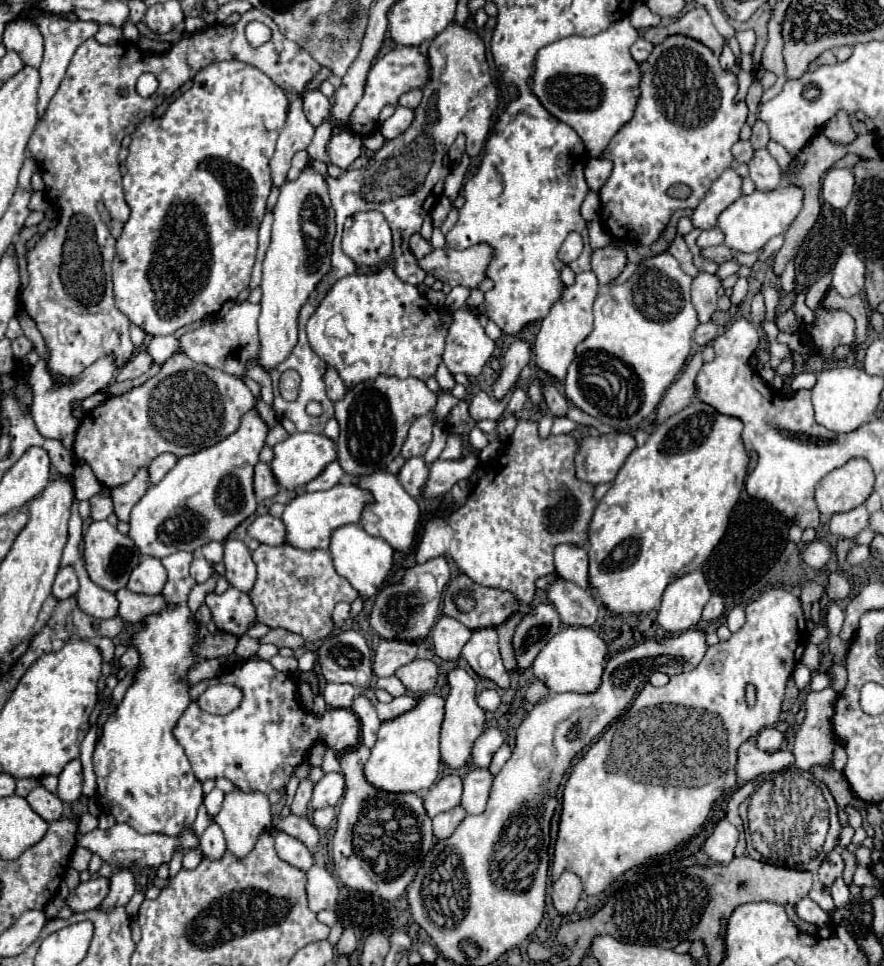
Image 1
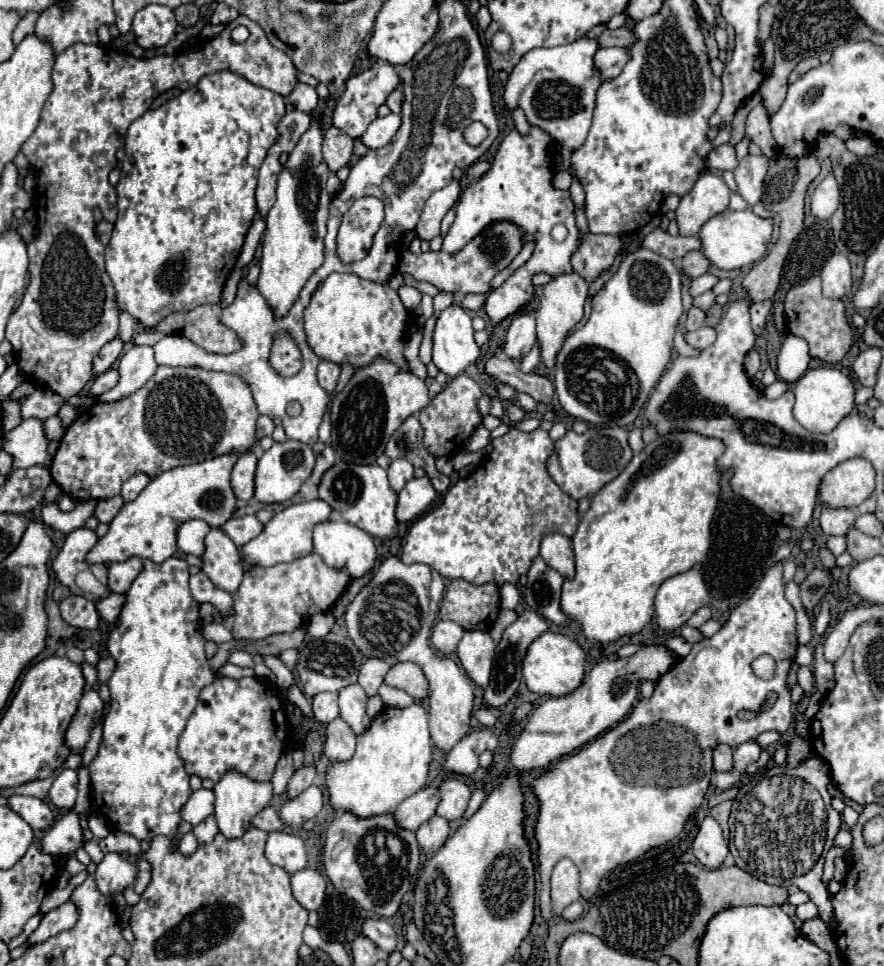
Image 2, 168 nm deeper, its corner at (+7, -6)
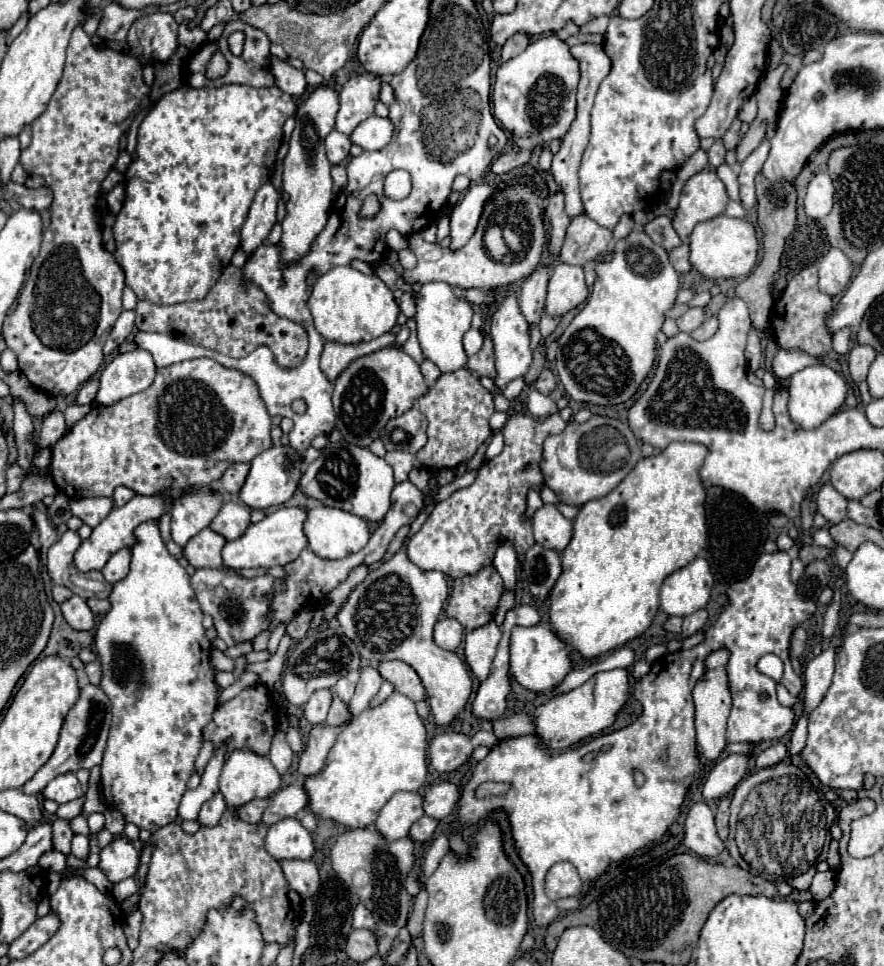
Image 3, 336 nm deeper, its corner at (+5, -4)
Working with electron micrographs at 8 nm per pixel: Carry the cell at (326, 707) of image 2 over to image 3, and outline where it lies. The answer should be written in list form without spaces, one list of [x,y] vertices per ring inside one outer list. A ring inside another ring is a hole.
[[[316,690],[310,700],[304,704],[304,716],[310,724],[324,724],[328,710],[330,710],[332,692],[330,690]]]

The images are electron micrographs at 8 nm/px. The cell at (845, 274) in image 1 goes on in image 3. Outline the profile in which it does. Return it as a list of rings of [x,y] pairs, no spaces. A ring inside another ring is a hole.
[[[832,248],[818,264],[820,290],[828,296],[842,294],[852,278],[852,262],[840,248]]]

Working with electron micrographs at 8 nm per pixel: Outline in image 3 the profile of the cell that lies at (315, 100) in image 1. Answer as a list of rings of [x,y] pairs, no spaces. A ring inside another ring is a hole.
[[[270,56],[270,68],[276,76],[276,86],[290,94],[290,96],[302,96],[306,92],[306,80],[304,80],[304,72],[302,70],[296,70],[294,66],[290,64],[284,64],[280,62],[276,56]]]

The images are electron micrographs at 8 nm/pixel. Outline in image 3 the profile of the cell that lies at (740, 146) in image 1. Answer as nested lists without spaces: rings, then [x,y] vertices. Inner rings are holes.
[[[716,140],[714,146],[708,150],[708,158],[710,158],[710,164],[714,168],[718,168],[720,164],[724,164],[724,156],[726,156],[726,148],[722,144],[722,140]]]

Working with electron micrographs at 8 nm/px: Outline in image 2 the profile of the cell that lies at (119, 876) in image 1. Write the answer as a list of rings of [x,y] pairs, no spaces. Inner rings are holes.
[[[106,854],[104,860],[96,868],[96,884],[98,890],[108,896],[114,892],[122,892],[124,888],[132,886],[136,880],[136,866],[130,864],[122,854]]]

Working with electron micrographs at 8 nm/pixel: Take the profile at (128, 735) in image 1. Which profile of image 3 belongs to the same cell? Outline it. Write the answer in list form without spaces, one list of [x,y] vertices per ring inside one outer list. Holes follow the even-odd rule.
[[[144,522],[134,534],[138,542],[132,546],[130,574],[114,584],[112,594],[108,596],[112,608],[94,634],[104,672],[100,688],[112,704],[112,728],[102,760],[100,782],[108,808],[122,812],[124,820],[140,830],[146,828],[154,832],[174,822],[178,816],[180,798],[186,792],[186,782],[194,772],[194,760],[202,746],[202,728],[208,724],[222,688],[214,680],[214,670],[210,666],[212,644],[204,634],[202,610],[190,586],[188,572],[168,554],[160,538],[158,522]],[[130,680],[142,680],[136,690],[138,698],[132,706]]]

